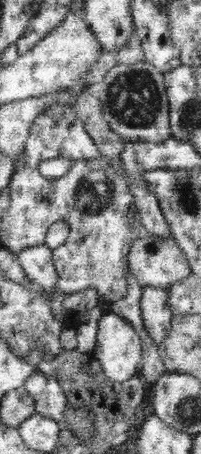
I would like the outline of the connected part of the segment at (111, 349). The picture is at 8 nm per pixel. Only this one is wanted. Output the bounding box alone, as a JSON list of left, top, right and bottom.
[93,310,143,382]

